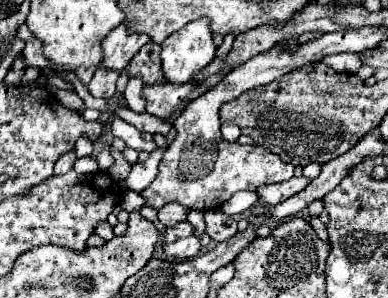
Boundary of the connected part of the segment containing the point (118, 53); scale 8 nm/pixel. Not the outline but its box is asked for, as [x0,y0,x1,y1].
[101,25,151,73]

